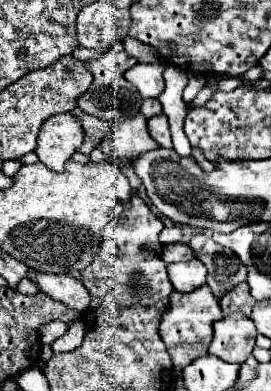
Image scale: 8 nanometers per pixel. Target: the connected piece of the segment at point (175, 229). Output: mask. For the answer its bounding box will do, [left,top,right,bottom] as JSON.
[159,225,183,245]

